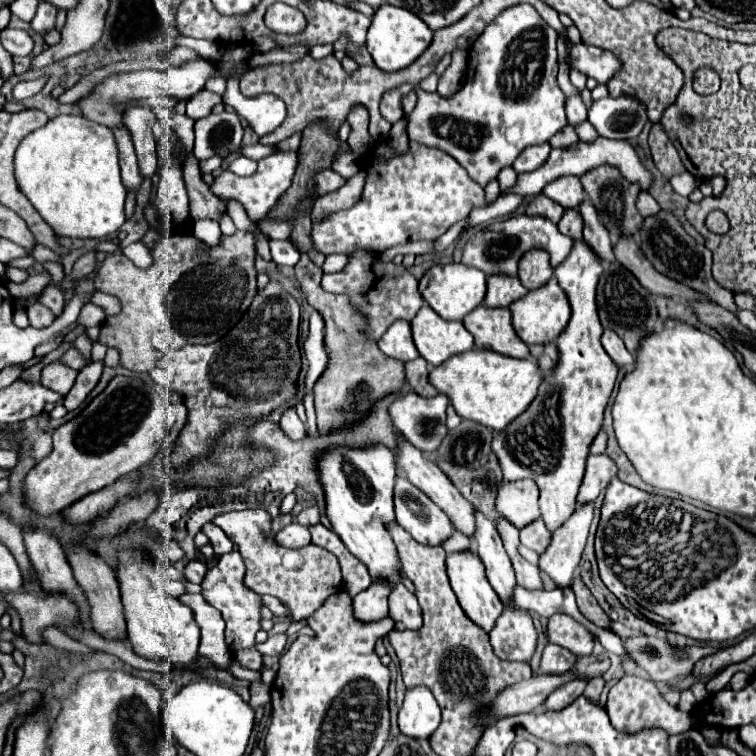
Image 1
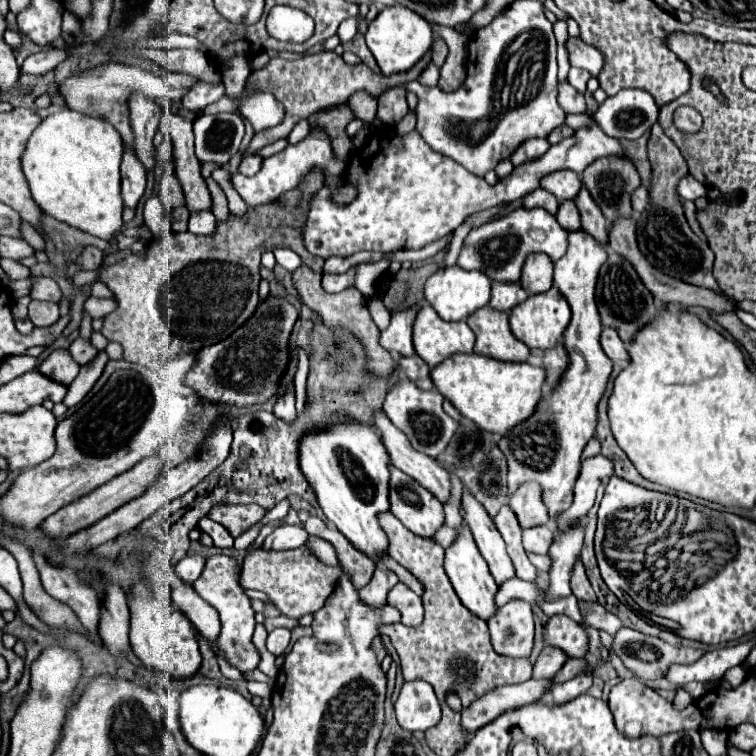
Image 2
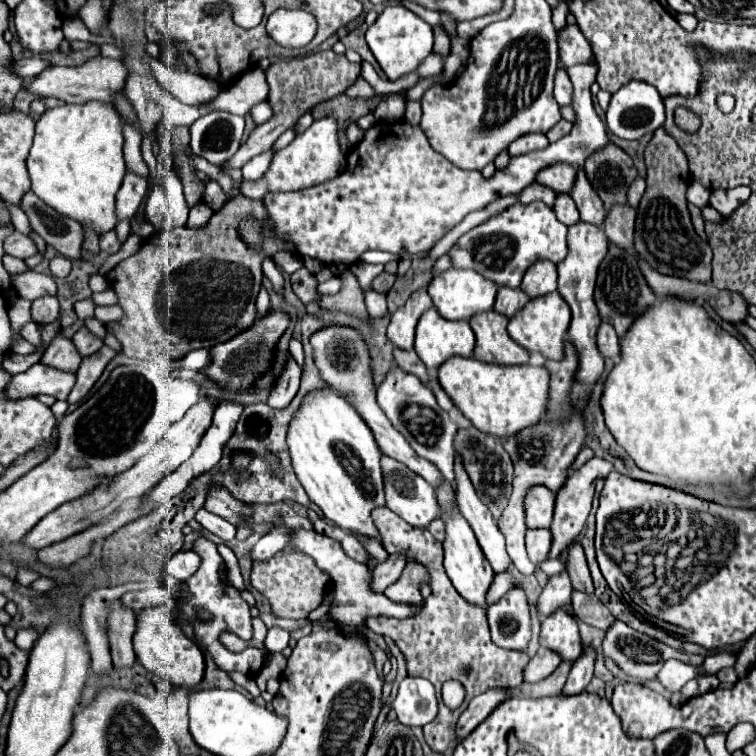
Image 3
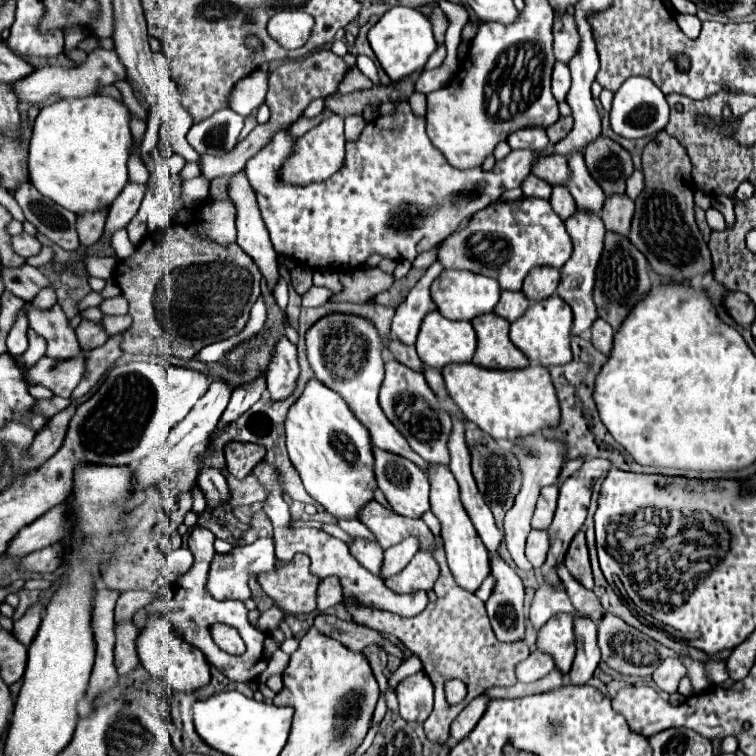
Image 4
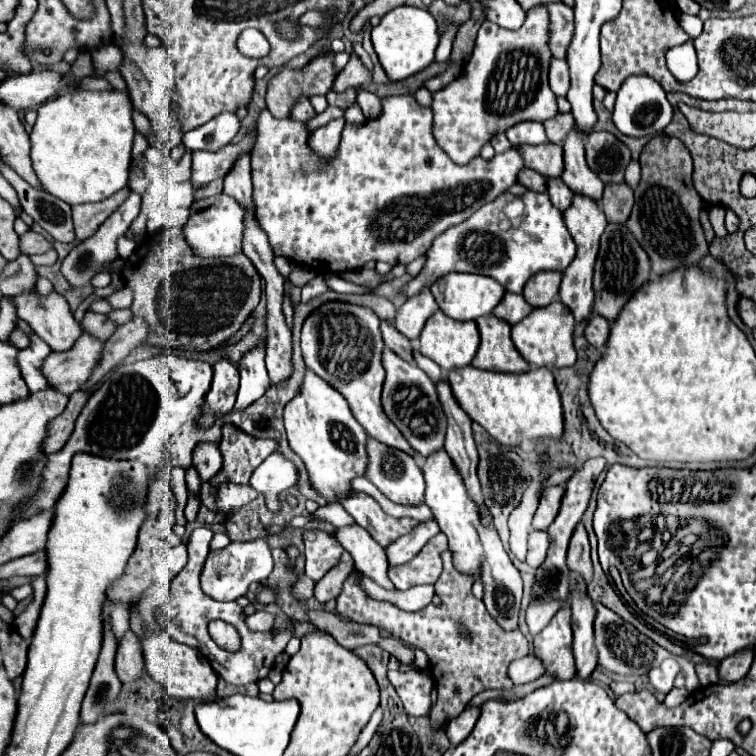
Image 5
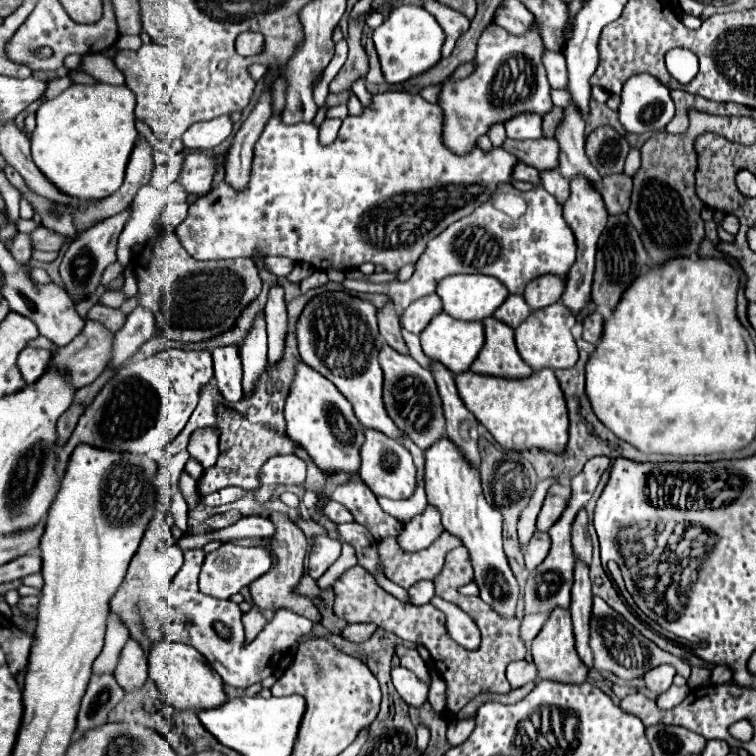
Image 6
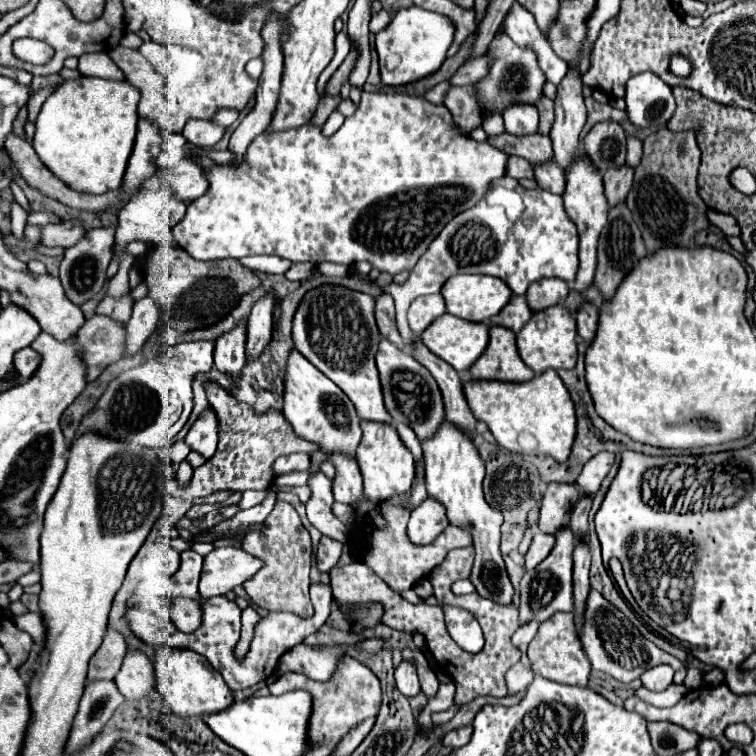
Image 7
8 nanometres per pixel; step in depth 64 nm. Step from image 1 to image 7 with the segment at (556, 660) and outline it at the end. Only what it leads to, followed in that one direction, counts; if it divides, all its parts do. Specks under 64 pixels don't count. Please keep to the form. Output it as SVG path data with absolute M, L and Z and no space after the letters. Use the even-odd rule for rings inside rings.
M522 662L514 664L514 666L506 672L508 694L516 694L516 692L520 692L520 690L526 690L532 680L534 680L534 672L532 672L528 666L524 666Z

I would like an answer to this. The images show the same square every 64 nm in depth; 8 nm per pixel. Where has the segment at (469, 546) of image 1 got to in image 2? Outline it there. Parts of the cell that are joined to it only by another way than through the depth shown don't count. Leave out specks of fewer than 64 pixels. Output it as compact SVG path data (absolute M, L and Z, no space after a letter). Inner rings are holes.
M444 524L442 532L438 532L434 540L436 540L436 542L440 542L440 546L442 546L442 548L450 548L450 546L456 542L456 530L454 530L454 528L450 528L448 524Z

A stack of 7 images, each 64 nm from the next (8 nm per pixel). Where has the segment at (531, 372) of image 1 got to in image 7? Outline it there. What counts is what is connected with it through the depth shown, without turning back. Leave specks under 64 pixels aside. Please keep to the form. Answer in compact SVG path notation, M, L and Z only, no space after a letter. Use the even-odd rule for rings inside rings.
M544 370L526 382L464 380L462 386L472 414L486 422L502 448L516 454L546 454L560 462L570 456L576 436L576 414L570 394L554 370Z

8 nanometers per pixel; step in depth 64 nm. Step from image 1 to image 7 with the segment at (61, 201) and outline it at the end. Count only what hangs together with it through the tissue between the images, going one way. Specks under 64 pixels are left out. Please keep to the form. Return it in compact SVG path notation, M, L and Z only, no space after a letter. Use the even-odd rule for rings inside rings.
M80 78L66 80L40 108L32 146L44 166L76 192L104 194L122 186L134 146L140 92L132 84Z

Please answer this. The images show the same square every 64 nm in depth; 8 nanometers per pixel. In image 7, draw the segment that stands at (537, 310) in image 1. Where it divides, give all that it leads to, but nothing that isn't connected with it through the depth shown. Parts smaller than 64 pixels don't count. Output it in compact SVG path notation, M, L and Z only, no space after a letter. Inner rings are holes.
M564 304L550 306L546 310L534 312L528 324L516 334L518 352L528 368L532 368L536 374L542 374L544 370L552 368L574 368L578 350L576 350L576 318L570 314L570 310Z

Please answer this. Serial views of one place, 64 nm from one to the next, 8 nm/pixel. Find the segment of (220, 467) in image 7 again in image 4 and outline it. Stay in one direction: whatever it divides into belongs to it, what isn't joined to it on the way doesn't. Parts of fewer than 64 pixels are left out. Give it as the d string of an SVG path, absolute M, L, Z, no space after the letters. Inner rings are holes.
M232 442L226 446L226 466L236 478L244 478L262 460L264 448L258 444Z

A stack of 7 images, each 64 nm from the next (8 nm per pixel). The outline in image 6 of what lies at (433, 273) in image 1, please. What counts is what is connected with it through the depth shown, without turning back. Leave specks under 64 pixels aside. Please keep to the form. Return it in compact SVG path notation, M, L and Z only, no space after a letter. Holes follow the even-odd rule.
M484 274L446 276L436 286L446 314L458 320L482 320L506 300L508 290L500 280Z

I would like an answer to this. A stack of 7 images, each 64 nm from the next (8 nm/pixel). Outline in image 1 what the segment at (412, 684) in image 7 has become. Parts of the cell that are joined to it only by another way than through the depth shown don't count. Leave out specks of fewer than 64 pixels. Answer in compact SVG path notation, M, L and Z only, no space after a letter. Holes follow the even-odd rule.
M412 688L406 692L398 712L400 732L412 738L430 738L440 724L440 708L428 688Z

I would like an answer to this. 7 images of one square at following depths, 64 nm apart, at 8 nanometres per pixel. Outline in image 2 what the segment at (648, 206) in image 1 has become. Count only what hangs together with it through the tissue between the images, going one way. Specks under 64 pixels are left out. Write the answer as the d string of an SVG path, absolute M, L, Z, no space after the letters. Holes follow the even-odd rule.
M640 186L638 190L634 190L634 194L632 194L632 208L634 208L634 212L636 212L636 214L644 212L648 204L650 204L650 196L648 196L648 190L646 190L644 186Z

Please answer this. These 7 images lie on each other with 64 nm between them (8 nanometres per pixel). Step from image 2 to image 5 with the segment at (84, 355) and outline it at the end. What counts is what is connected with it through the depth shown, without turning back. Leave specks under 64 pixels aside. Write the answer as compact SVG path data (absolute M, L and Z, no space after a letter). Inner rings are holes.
M86 312L80 326L82 326L82 332L94 336L100 342L106 342L116 330L116 326L104 314L96 314L96 312Z

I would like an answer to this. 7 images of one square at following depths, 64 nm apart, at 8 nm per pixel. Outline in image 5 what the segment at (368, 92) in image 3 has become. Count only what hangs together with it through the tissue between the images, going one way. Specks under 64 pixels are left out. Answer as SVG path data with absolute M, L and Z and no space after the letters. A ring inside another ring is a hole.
M352 54L350 62L338 74L334 86L338 88L338 92L344 92L348 88L356 88L360 84L370 84L370 82L372 82L372 72L364 68L364 64L358 60L356 54Z

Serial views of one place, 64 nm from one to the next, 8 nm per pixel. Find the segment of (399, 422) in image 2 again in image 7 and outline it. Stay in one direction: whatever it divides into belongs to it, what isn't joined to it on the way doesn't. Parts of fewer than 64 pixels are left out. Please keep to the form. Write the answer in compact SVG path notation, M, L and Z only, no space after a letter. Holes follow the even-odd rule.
M382 340L376 354L376 366L380 372L382 392L384 392L384 404L388 414L394 422L402 422L414 430L420 442L432 438L440 424L444 422L444 404L442 394L432 378L432 374L410 354L396 348L392 342Z

